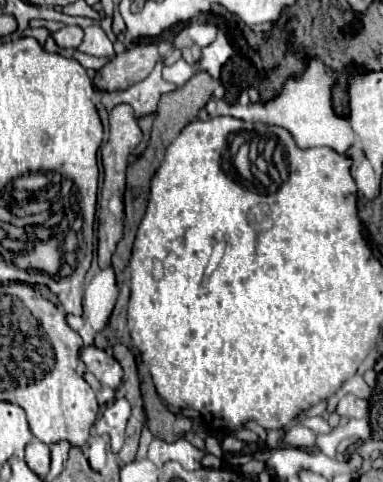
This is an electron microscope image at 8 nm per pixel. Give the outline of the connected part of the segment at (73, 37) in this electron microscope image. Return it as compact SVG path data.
M65 26L59 32L53 32L53 38L61 48L77 48L81 44L81 40L83 40L83 28Z

